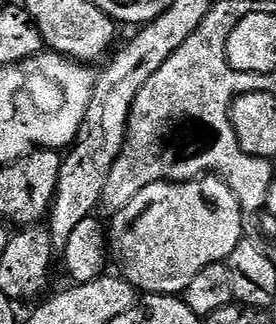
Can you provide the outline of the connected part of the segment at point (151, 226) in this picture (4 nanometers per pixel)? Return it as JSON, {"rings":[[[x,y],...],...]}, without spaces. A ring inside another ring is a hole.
{"rings":[[[206,174],[201,178],[193,180],[182,180],[181,182],[159,182],[156,184],[146,184],[136,194],[136,198],[132,198],[132,202],[128,202],[128,206],[124,206],[124,210],[113,213],[112,219],[108,224],[108,248],[112,253],[112,260],[118,263],[117,271],[128,281],[131,286],[142,294],[161,294],[163,296],[172,296],[181,294],[188,286],[188,282],[192,282],[192,278],[196,278],[196,274],[200,274],[200,270],[204,270],[204,266],[212,266],[213,264],[221,264],[229,261],[232,250],[236,250],[236,246],[242,243],[244,233],[242,233],[242,221],[244,215],[241,210],[240,202],[236,195],[229,189],[221,175]]]}

